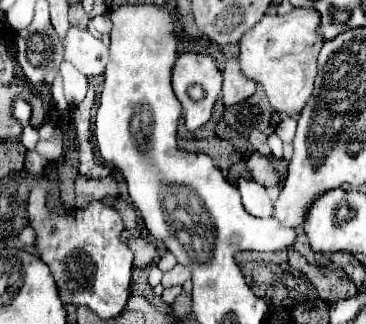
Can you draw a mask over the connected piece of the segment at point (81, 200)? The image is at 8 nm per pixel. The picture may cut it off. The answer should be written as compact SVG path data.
M78 176L76 178L76 208L84 208L94 200L104 200L108 196L118 196L118 194L120 194L118 182L112 176L108 178Z

